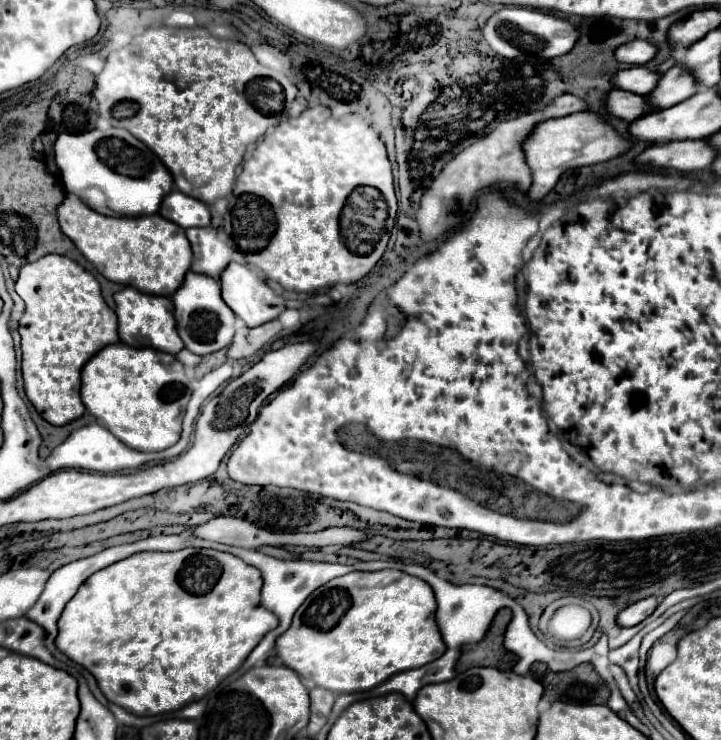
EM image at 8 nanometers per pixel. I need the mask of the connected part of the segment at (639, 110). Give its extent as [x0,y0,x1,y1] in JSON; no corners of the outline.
[604,89,648,121]

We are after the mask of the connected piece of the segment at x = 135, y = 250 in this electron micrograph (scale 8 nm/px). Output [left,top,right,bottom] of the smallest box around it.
[58,193,192,297]

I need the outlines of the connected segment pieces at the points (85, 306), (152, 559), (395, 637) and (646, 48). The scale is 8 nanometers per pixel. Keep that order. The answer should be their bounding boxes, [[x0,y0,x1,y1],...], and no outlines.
[[16,255,120,425],[56,549,278,715],[276,569,446,693],[614,39,656,65]]

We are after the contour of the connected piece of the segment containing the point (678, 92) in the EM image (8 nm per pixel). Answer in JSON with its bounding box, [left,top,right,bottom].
[644,65,696,111]

